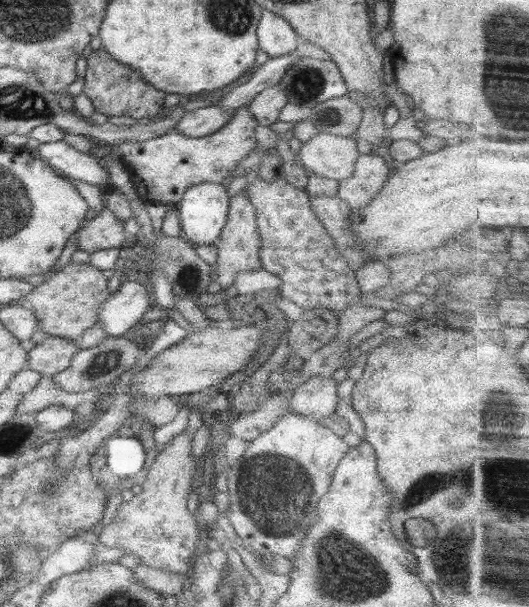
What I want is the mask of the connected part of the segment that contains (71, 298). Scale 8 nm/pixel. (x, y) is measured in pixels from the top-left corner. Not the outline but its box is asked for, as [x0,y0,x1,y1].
[21,262,111,342]

